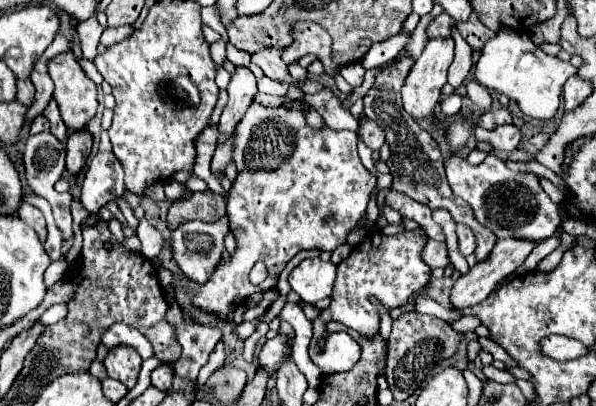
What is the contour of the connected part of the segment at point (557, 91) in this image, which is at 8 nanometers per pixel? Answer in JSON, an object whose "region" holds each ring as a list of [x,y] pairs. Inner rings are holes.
{"region":[[[500,28],[496,36],[486,42],[484,50],[480,52],[480,60],[474,68],[476,80],[482,86],[508,96],[528,118],[536,120],[554,118],[560,106],[562,86],[574,72],[576,68],[572,64],[562,62],[556,56],[544,54],[540,48],[534,46],[528,34],[520,34],[510,28]]]}

